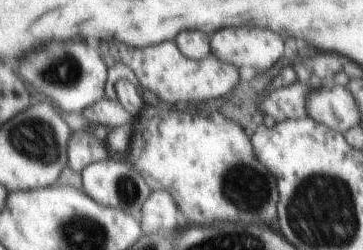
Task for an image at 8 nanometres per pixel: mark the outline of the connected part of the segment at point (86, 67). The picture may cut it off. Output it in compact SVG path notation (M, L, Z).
M51 43L47 49L27 55L25 67L21 63L25 77L31 85L61 110L71 113L83 113L89 106L105 98L107 85L107 65L99 57L95 47L87 43Z

